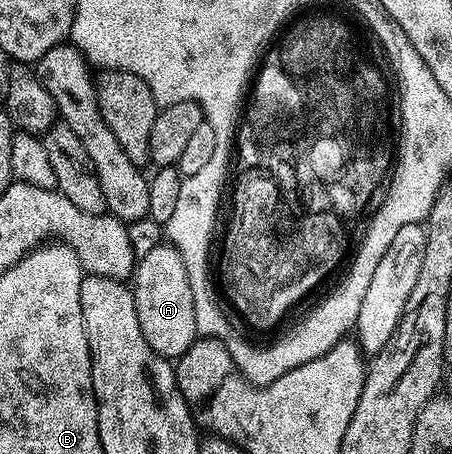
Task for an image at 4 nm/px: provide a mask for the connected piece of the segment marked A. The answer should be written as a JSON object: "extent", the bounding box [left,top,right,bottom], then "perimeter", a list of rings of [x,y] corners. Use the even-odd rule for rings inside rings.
{"extent":[134,242,197,360],"perimeter":[[[160,242],[149,253],[138,257],[134,280],[135,305],[145,342],[149,342],[149,346],[153,346],[153,350],[166,360],[178,360],[197,339],[197,318],[193,318],[193,290],[189,287],[189,274],[185,274],[185,262],[175,245]]]}

